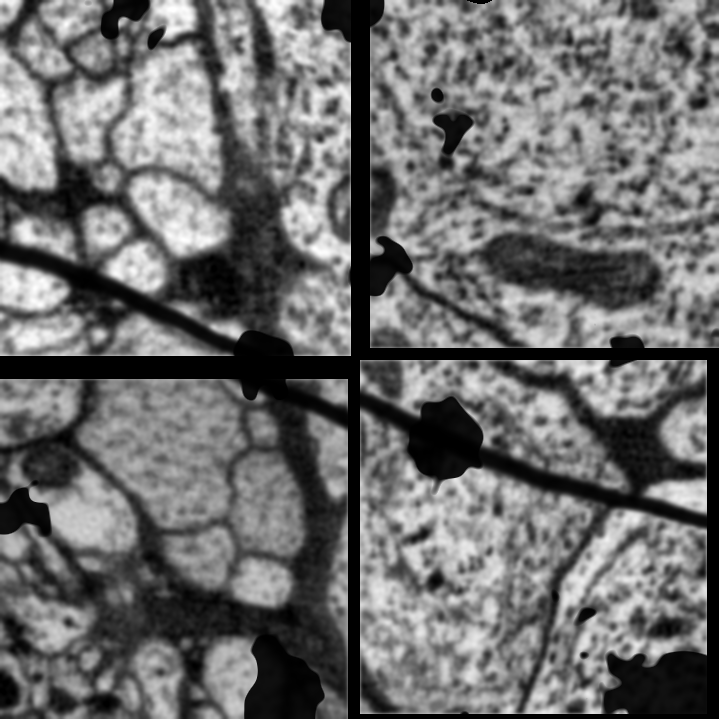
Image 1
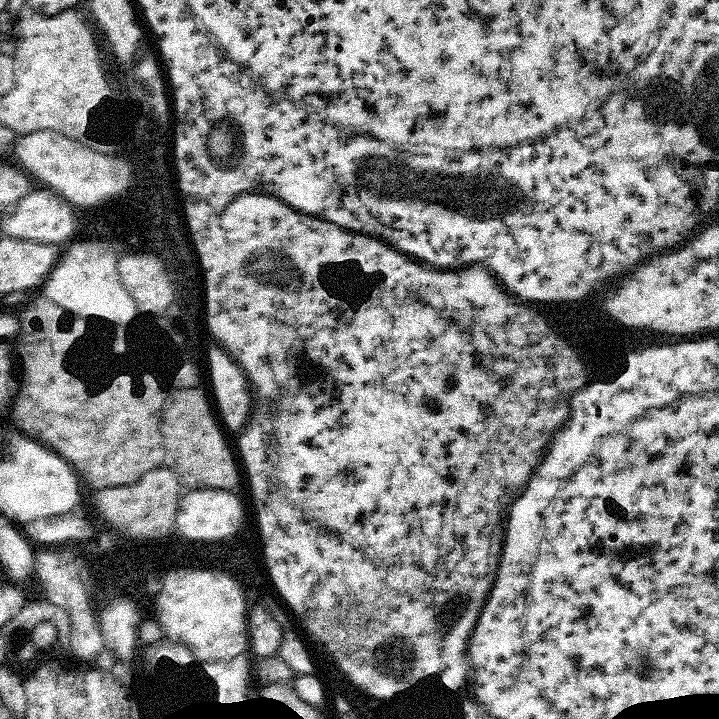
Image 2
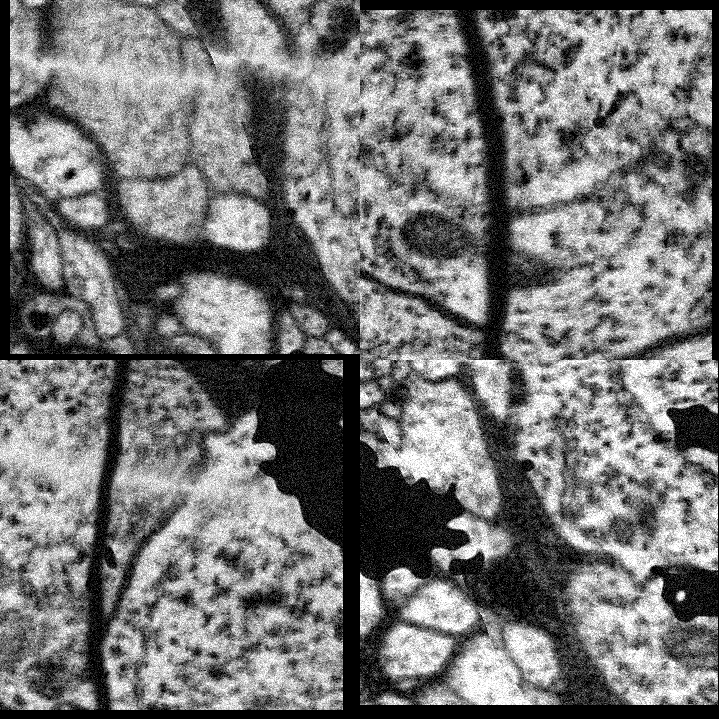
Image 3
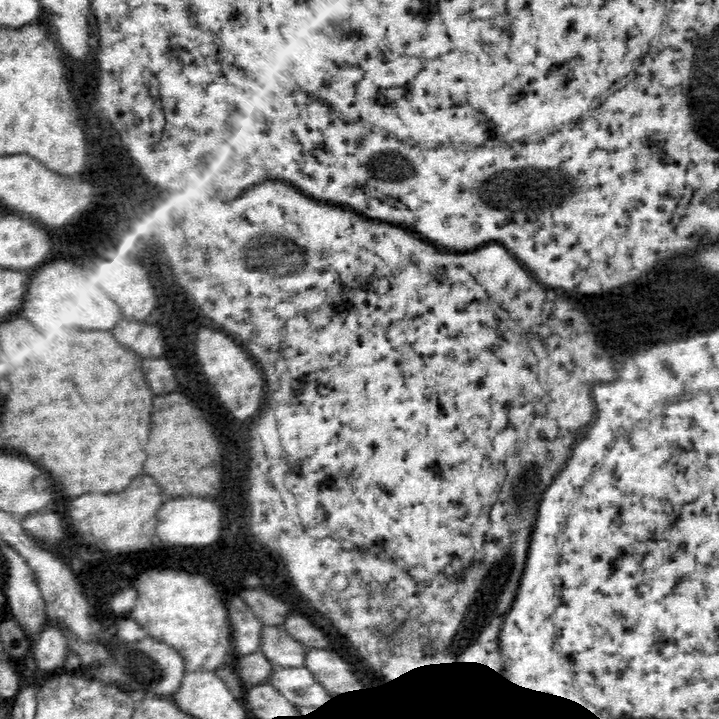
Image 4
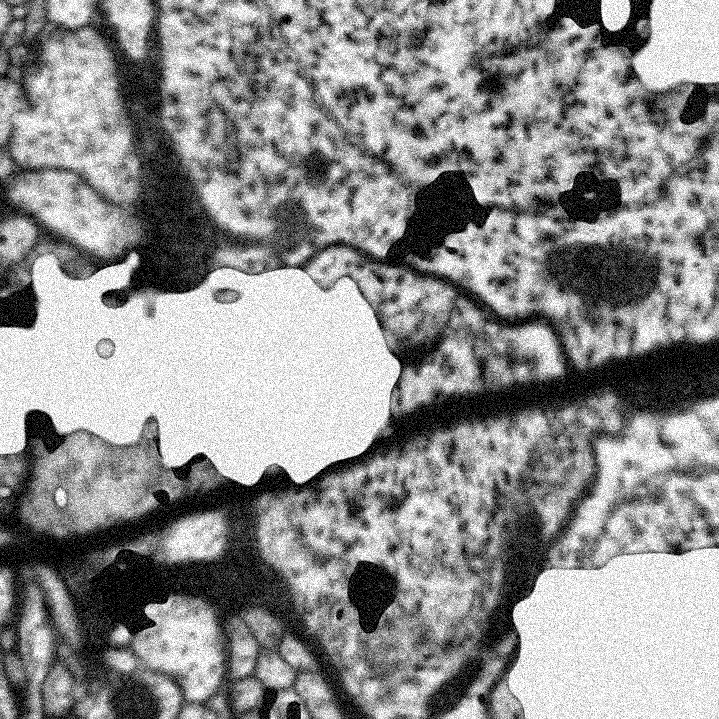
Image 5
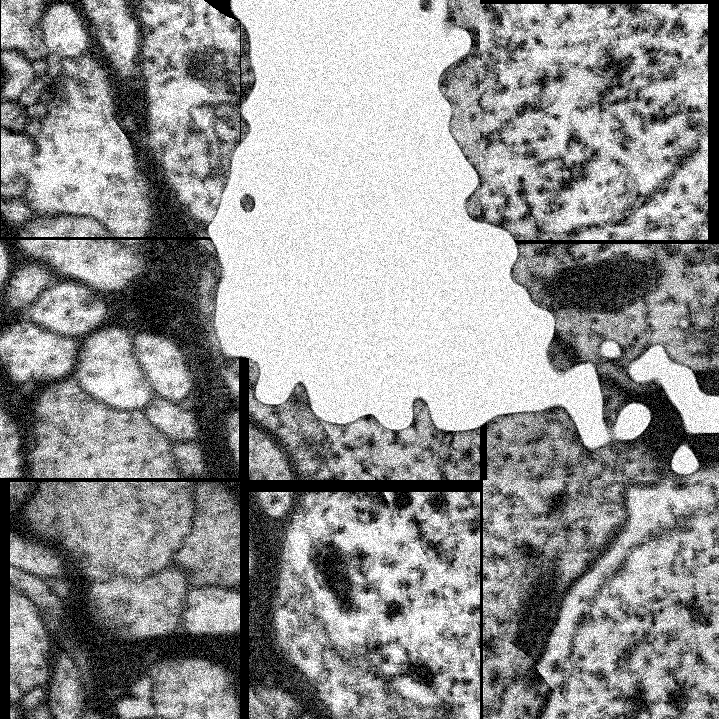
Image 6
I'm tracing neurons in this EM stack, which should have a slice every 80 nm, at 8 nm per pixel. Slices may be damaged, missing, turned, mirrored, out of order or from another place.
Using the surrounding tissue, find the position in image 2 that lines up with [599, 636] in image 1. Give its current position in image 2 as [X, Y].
[561, 564]

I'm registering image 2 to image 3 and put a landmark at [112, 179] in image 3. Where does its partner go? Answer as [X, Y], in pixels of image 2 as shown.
[76, 493]

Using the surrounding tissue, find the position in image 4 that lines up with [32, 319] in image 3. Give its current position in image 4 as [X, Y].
[12, 643]

